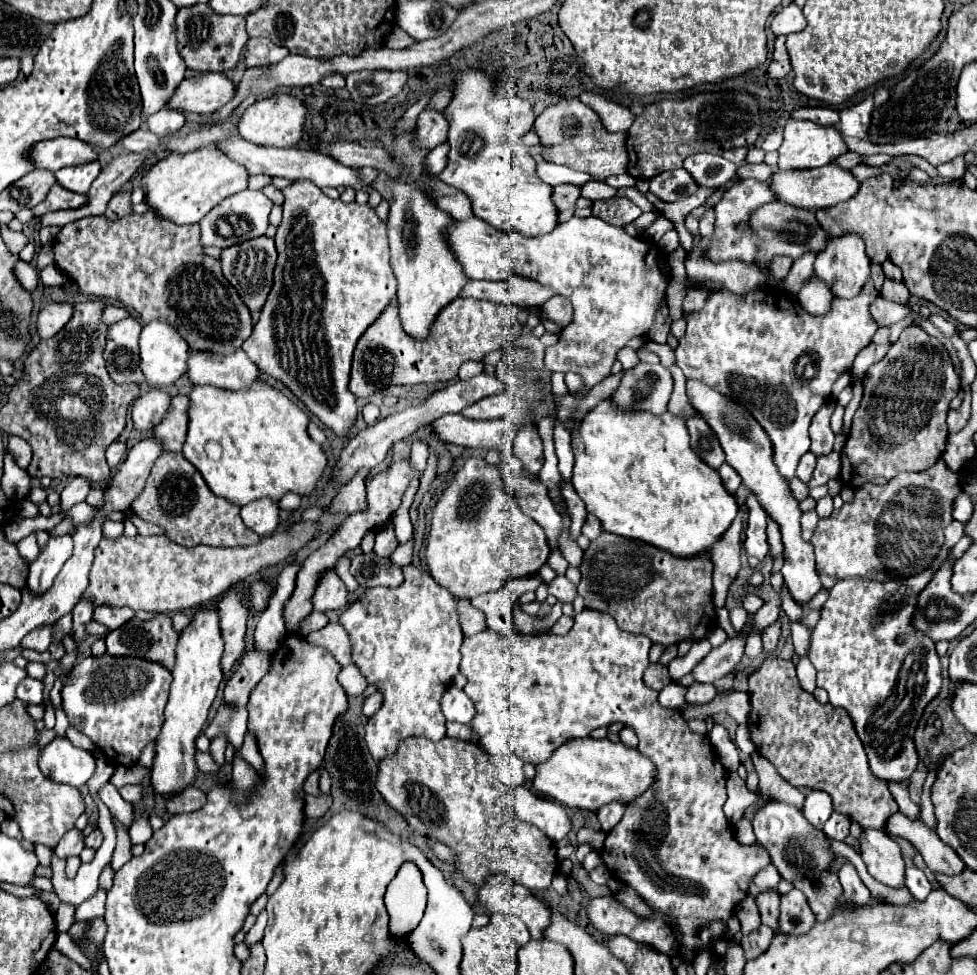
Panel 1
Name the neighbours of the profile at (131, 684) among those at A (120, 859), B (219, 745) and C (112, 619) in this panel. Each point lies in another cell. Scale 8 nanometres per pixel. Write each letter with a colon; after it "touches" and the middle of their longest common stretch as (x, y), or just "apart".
A: apart
B: apart
C: apart

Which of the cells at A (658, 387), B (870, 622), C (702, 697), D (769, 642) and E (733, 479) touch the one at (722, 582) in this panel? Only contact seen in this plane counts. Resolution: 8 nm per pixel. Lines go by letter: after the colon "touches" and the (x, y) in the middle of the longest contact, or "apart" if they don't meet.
A: apart
B: apart
C: apart
D: apart
E: apart

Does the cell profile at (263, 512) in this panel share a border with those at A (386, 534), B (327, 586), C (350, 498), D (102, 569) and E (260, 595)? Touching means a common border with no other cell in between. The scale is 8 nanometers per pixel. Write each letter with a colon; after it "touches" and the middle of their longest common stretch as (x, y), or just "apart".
A: apart
B: apart
C: apart
D: touches (270, 534)
E: apart

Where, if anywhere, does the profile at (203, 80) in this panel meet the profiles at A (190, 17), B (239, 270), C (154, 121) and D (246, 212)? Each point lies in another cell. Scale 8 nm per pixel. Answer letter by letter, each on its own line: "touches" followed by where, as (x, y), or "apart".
A: touches (209, 72)
B: apart
C: touches (175, 110)
D: apart

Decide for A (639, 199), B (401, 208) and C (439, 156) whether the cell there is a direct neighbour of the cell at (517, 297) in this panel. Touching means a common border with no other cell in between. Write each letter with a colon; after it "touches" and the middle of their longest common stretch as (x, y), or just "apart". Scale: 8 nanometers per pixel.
A: apart
B: touches (464, 287)
C: apart

